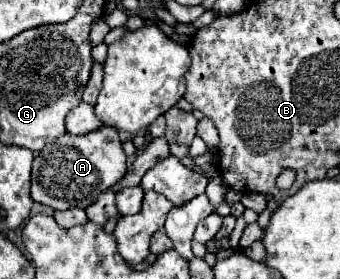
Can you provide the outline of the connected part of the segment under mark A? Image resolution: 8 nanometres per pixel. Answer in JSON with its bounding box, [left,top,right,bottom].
[31,126,127,210]

